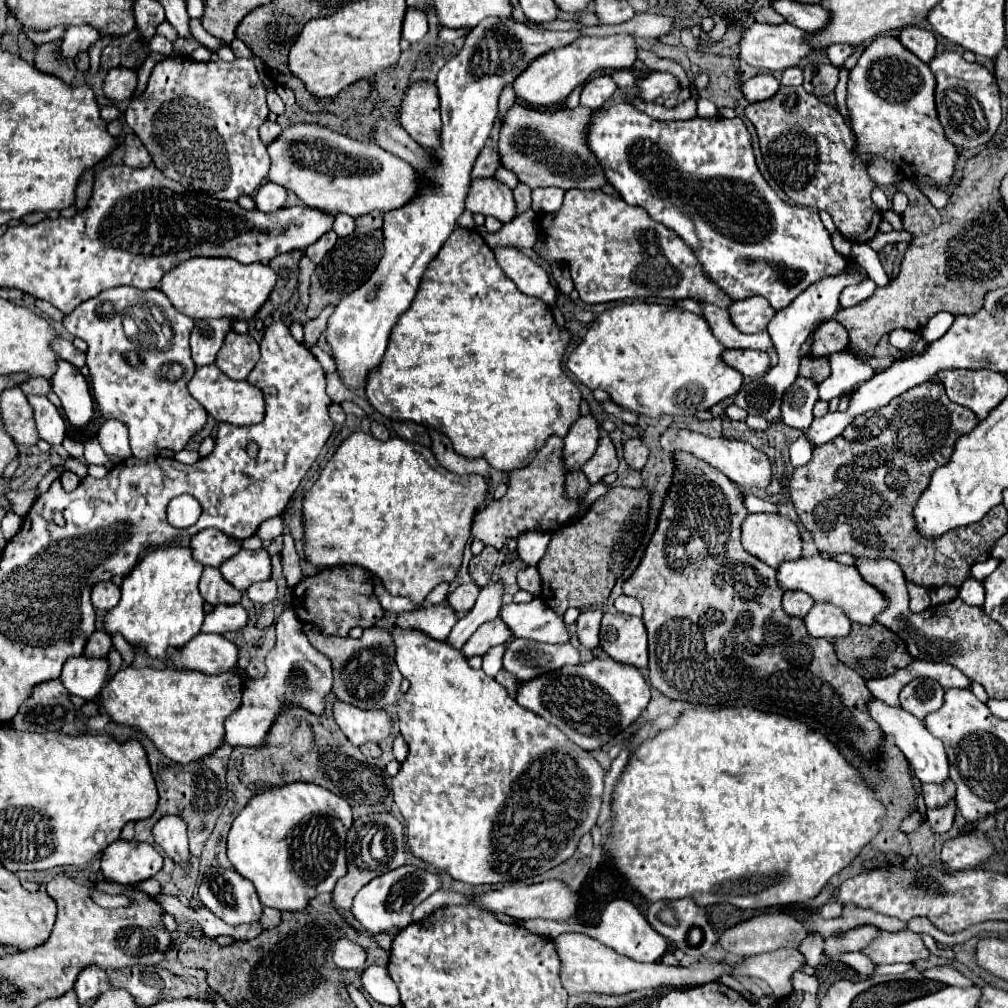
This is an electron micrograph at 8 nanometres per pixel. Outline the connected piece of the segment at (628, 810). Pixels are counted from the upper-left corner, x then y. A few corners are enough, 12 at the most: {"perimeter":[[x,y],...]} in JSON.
{"perimeter":[[685,710],[615,786],[647,900],[815,898],[883,824],[841,750]]}

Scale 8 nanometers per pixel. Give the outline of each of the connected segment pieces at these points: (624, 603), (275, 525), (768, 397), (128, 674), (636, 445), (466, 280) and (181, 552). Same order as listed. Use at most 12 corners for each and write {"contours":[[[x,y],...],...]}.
{"contours":[[[619,596],[615,610],[641,616],[641,604],[635,598]],[[283,518],[265,520],[257,530],[265,544],[283,534]],[[849,262],[805,288],[767,326],[779,362],[745,378],[733,404],[773,422],[809,334],[839,310],[843,288],[867,280]],[[119,670],[101,712],[173,762],[223,746],[235,672]],[[639,438],[625,442],[623,458],[631,470],[647,462],[647,448]],[[455,228],[371,406],[511,472],[579,418],[569,332]],[[147,554],[103,620],[149,658],[199,634],[203,564]]]}

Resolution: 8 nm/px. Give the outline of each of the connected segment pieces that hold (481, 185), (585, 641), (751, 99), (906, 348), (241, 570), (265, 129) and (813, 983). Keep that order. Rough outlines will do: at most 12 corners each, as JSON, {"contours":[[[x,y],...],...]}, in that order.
{"contours":[[[475,178],[465,208],[515,218],[513,192],[497,178]],[[583,610],[577,638],[585,648],[597,648],[601,610]],[[757,74],[743,84],[749,104],[771,98],[781,84],[771,74]],[[907,330],[889,334],[895,350],[909,354],[915,348],[919,334]],[[241,550],[219,570],[243,592],[271,578],[267,550]],[[277,120],[261,124],[261,140],[273,142],[281,134]],[[795,972],[791,982],[797,992],[817,994],[819,980]]]}

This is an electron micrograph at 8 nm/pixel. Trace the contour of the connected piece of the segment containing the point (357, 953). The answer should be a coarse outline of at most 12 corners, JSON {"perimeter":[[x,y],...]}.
{"perimeter":[[341,938],[333,960],[339,968],[359,970],[365,950]]}

